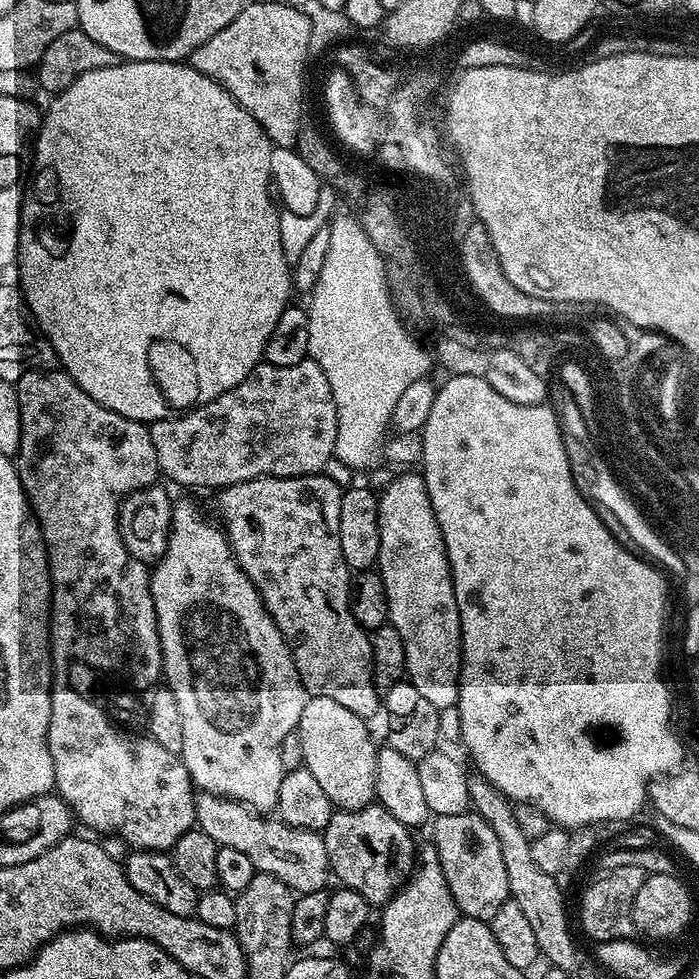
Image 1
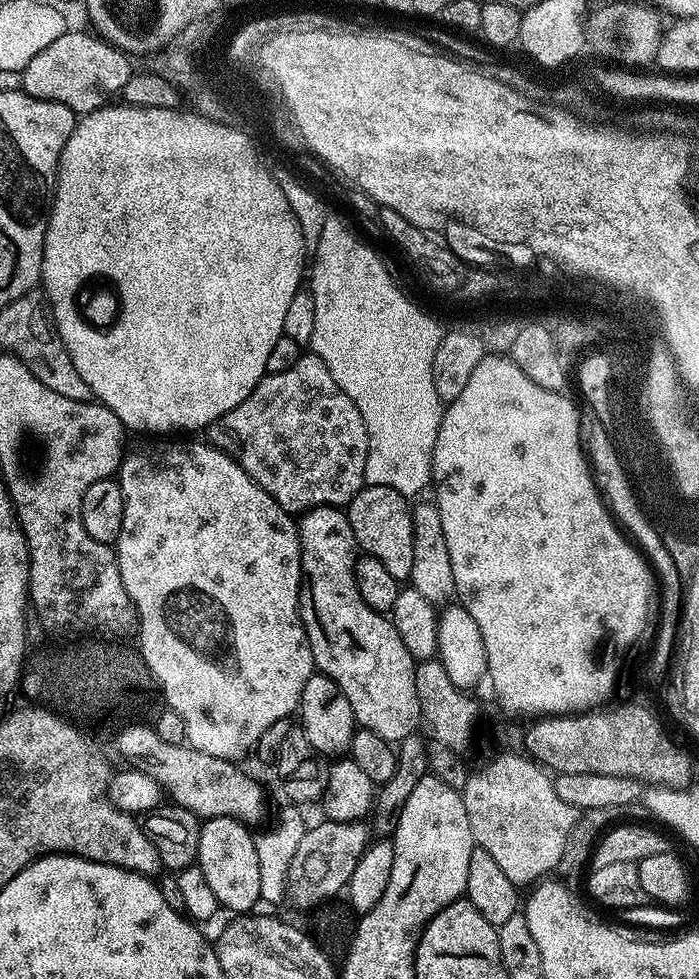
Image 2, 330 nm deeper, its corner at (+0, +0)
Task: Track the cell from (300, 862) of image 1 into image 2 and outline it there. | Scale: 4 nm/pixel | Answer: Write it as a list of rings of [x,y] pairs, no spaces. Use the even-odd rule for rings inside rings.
[[[131,724],[129,728],[121,728],[115,733],[116,748],[125,761],[125,765],[136,768],[139,772],[150,774],[150,778],[158,781],[161,787],[172,794],[171,803],[178,808],[193,812],[197,818],[210,816],[233,816],[235,820],[252,822],[264,810],[264,792],[250,780],[240,769],[239,763],[214,758],[214,754],[202,754],[202,750],[189,746],[187,743],[175,744],[158,738],[155,727],[147,724]]]

